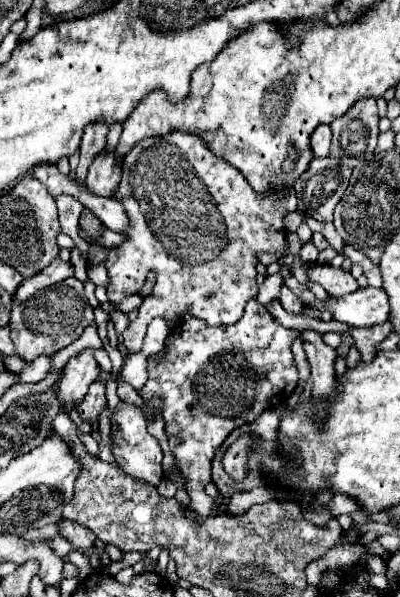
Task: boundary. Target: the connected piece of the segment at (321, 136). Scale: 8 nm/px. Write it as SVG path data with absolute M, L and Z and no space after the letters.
M326 124L316 126L316 130L310 134L310 148L312 148L314 158L324 158L324 156L328 156L330 138L332 138L330 126L326 126Z

